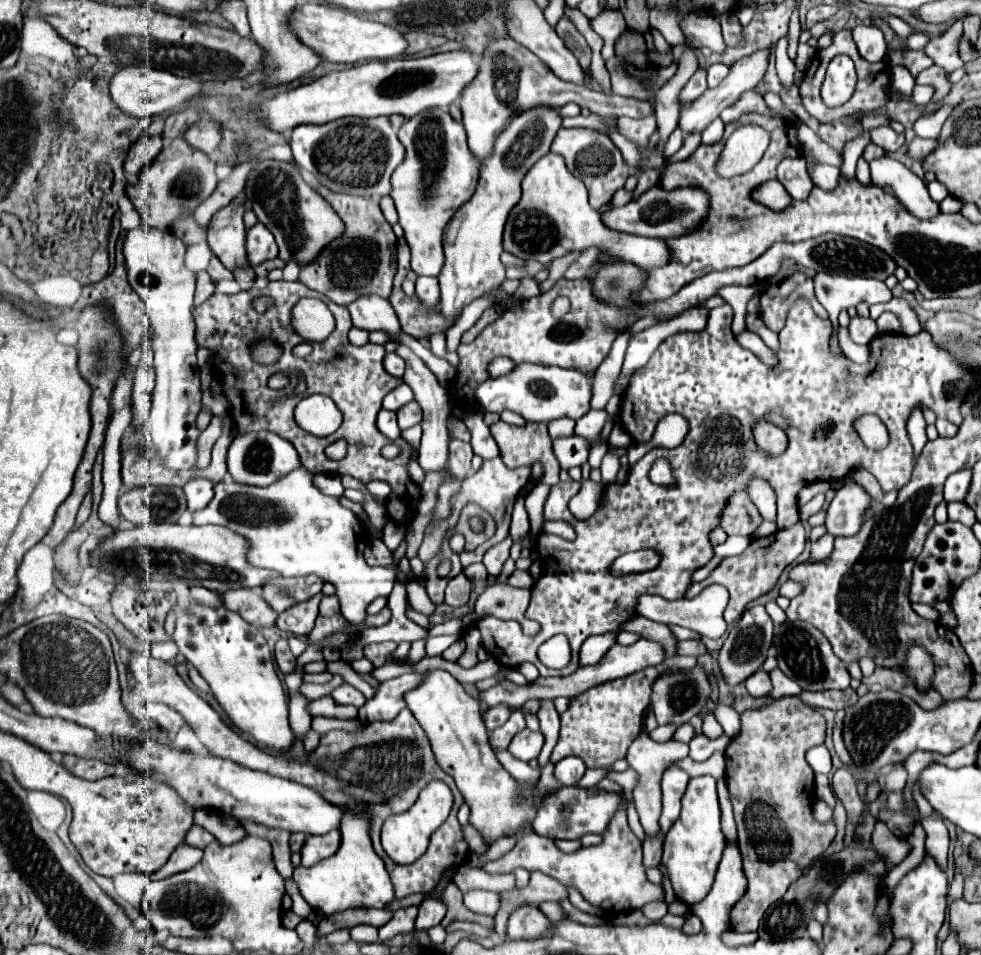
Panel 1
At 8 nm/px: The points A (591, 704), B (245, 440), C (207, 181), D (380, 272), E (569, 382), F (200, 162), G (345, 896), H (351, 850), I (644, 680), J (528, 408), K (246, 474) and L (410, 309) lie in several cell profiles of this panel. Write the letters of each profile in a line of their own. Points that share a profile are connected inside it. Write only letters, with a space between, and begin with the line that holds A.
A I
B K
C F
D
E J
G H
L

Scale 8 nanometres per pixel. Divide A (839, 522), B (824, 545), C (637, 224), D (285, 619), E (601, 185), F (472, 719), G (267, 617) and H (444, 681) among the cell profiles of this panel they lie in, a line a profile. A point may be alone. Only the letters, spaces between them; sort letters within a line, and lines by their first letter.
A
B
C
D
E
F H
G

